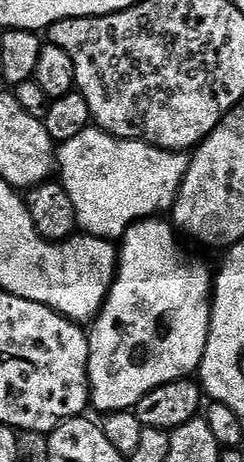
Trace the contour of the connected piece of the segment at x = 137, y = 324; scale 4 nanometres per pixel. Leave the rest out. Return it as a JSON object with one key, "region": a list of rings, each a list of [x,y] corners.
{"region":[[[146,219],[136,221],[134,225],[128,226],[124,237],[119,241],[119,252],[117,255],[117,276],[113,279],[113,286],[109,289],[109,295],[105,298],[105,306],[101,308],[95,320],[92,322],[89,334],[89,387],[91,390],[91,405],[98,409],[101,415],[111,413],[123,413],[136,410],[139,399],[159,387],[163,387],[172,381],[184,381],[192,378],[201,368],[203,351],[207,347],[207,335],[209,334],[209,310],[211,308],[211,298],[213,286],[215,284],[214,274],[209,273],[209,269],[197,257],[192,257],[189,253],[181,250],[181,245],[177,242],[179,233],[168,220]]]}

